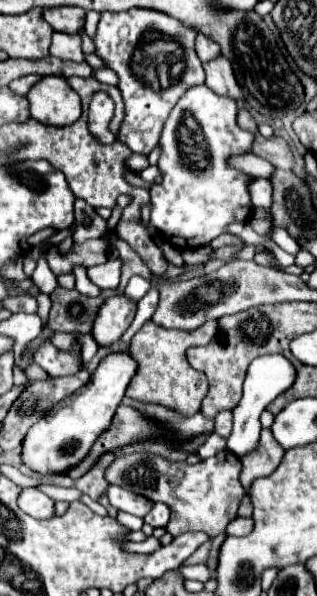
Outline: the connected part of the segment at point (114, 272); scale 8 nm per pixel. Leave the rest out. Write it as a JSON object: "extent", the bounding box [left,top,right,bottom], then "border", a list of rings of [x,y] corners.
{"extent":[86,258,122,290],"border":[[[116,258],[102,266],[88,268],[86,274],[88,274],[90,282],[96,284],[100,290],[114,290],[120,284],[120,268],[122,268],[122,260]]]}

